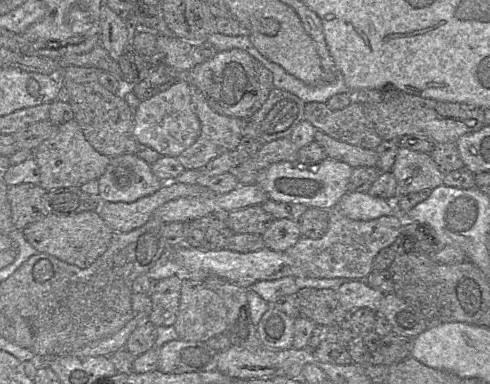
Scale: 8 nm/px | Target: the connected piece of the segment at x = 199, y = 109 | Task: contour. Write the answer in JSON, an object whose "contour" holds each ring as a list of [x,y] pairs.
{"contour":[[[190,85],[191,109],[197,115],[201,132],[197,140],[178,157],[178,161],[185,170],[201,170],[209,161],[218,156],[234,151],[242,138],[242,120],[235,117],[228,117],[215,112],[208,105],[202,93]]]}

